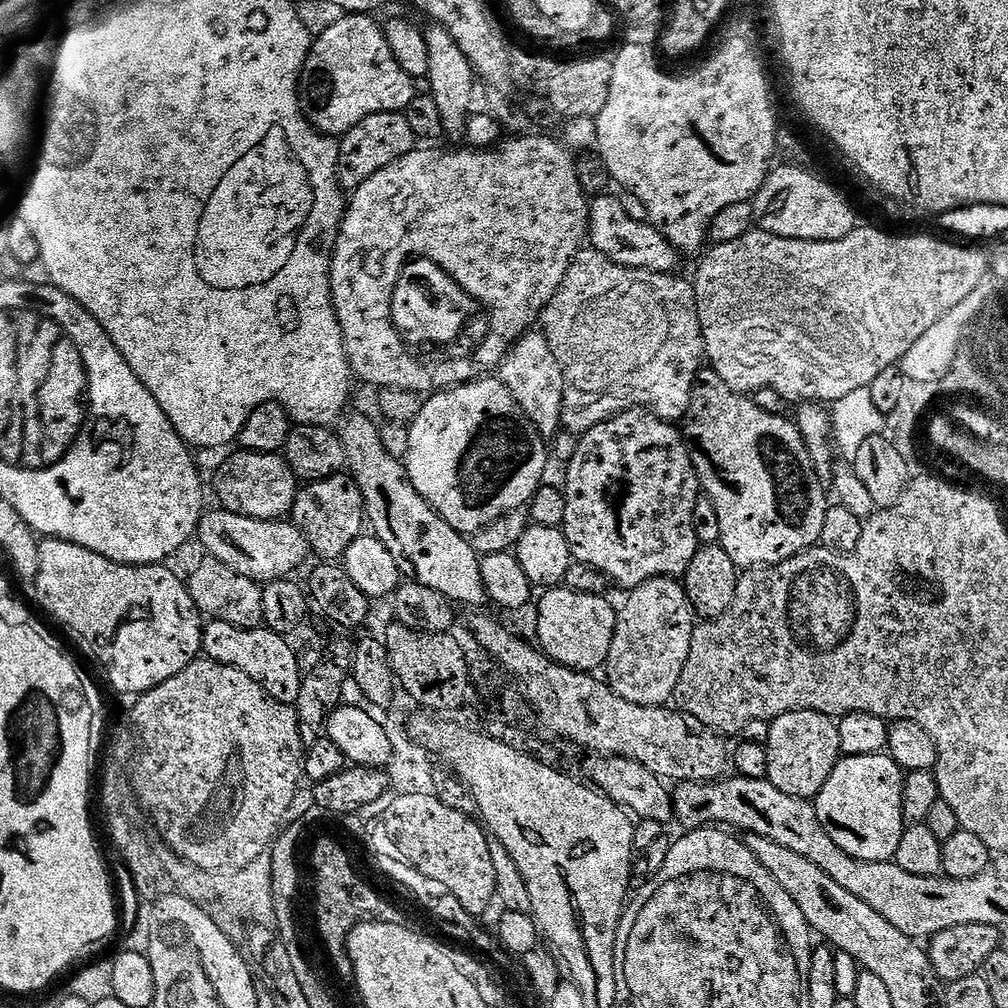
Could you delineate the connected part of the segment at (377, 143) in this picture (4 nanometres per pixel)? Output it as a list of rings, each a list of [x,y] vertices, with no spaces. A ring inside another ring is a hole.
[[[383,112],[370,114],[370,118],[362,118],[354,130],[350,130],[339,141],[340,157],[336,167],[336,179],[344,190],[355,190],[366,182],[366,178],[374,178],[378,170],[390,166],[390,162],[398,162],[406,154],[417,147],[416,132],[407,120],[404,112]]]

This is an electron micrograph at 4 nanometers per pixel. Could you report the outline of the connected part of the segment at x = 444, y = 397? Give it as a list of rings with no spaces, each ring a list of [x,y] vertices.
[[[481,378],[469,384],[458,384],[443,392],[431,393],[423,401],[421,412],[407,425],[409,450],[406,471],[409,482],[426,502],[454,528],[463,534],[477,534],[488,524],[515,508],[531,505],[532,497],[545,483],[548,448],[514,394],[499,378]]]

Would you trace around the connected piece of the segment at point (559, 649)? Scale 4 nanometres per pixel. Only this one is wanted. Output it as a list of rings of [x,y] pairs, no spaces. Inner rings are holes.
[[[569,586],[547,589],[536,612],[536,636],[543,653],[576,672],[595,673],[603,669],[610,654],[611,640],[615,636],[617,609],[610,601],[592,592],[575,592]]]

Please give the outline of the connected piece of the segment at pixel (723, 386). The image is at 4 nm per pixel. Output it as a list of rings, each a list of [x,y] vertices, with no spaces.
[[[704,366],[692,388],[692,401],[682,432],[690,445],[701,489],[716,507],[716,520],[720,523],[718,544],[741,569],[755,564],[781,564],[823,541],[830,496],[815,474],[802,434],[787,415],[760,409],[755,399],[735,392],[711,367]]]

